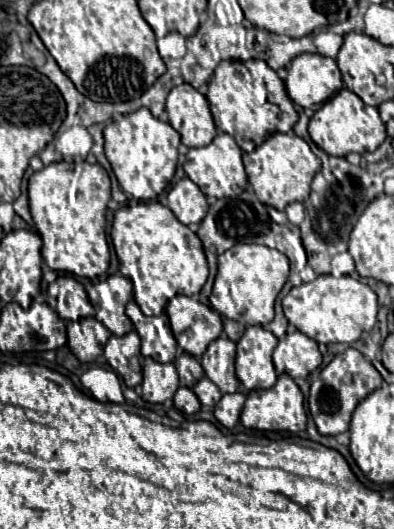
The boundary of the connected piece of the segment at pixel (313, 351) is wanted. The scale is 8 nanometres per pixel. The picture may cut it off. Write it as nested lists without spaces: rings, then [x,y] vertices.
[[[293,332],[279,340],[273,364],[277,374],[287,372],[291,378],[307,378],[321,364],[321,352],[315,340],[303,332]]]

